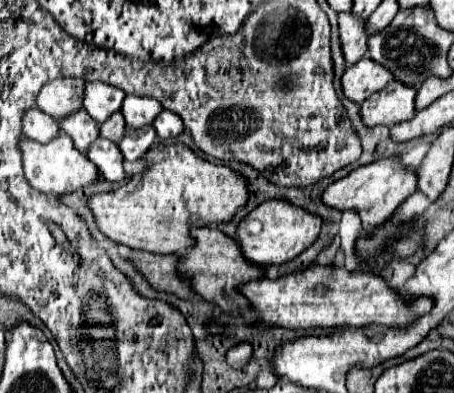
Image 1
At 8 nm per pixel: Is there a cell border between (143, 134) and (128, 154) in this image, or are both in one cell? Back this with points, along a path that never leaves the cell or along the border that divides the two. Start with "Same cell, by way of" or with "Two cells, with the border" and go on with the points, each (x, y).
Same cell, by way of (133, 154)

